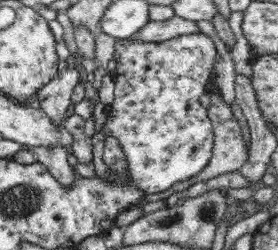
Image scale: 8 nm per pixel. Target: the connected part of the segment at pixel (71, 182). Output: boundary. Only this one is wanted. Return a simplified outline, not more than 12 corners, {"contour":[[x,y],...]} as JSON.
{"contour":[[30,147],[64,190],[77,182],[65,147]]}

